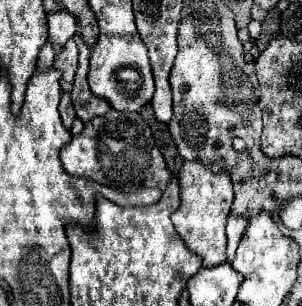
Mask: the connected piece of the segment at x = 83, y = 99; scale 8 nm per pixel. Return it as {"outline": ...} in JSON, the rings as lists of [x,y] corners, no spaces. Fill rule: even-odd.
{"outline":[[[75,34],[75,42],[79,46],[79,68],[75,74],[75,82],[73,82],[73,90],[71,90],[71,100],[75,106],[77,116],[81,118],[83,124],[87,124],[91,118],[95,116],[103,116],[111,110],[111,106],[103,100],[91,94],[89,84],[87,84],[87,68],[89,68],[89,50],[83,46],[81,36]]]}

